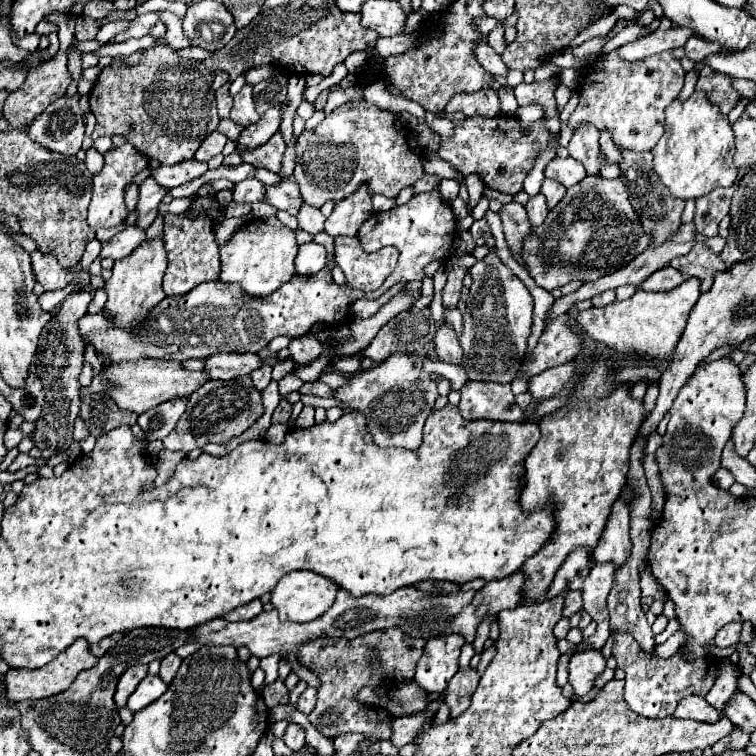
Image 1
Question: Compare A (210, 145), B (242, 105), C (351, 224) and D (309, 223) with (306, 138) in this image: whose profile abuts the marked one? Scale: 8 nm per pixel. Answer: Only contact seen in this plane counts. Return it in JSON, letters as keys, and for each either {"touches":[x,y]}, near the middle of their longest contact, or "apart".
{"A":"apart","B":"apart","C":{"touches":[354,191]},"D":{"touches":[311,204]}}

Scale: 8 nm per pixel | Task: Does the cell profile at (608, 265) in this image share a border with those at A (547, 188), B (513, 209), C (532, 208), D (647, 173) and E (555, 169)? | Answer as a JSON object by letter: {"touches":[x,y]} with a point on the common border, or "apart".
{"A":{"touches":[561,200]},"B":{"touches":[522,246]},"C":{"touches":[543,222]},"D":{"touches":[635,211]},"E":{"touches":[576,183]}}

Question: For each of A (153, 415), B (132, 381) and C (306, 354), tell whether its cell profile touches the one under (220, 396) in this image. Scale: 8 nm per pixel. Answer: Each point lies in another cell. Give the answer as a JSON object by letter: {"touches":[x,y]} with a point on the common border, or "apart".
{"A":{"touches":[177,420]},"B":{"touches":[199,388]},"C":"apart"}

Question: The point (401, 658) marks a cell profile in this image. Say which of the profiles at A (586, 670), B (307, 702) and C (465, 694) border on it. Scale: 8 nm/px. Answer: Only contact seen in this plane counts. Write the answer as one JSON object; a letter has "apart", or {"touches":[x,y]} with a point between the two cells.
{"A":"apart","B":{"touches":[315,702]},"C":"apart"}

